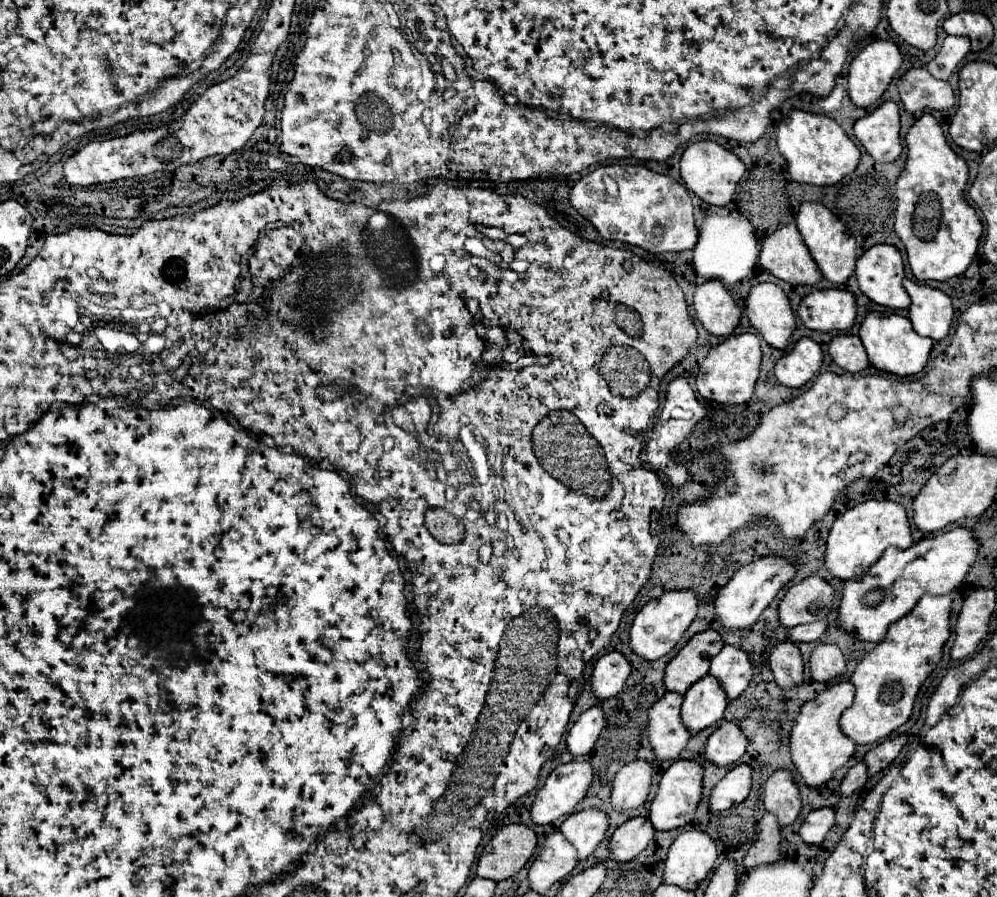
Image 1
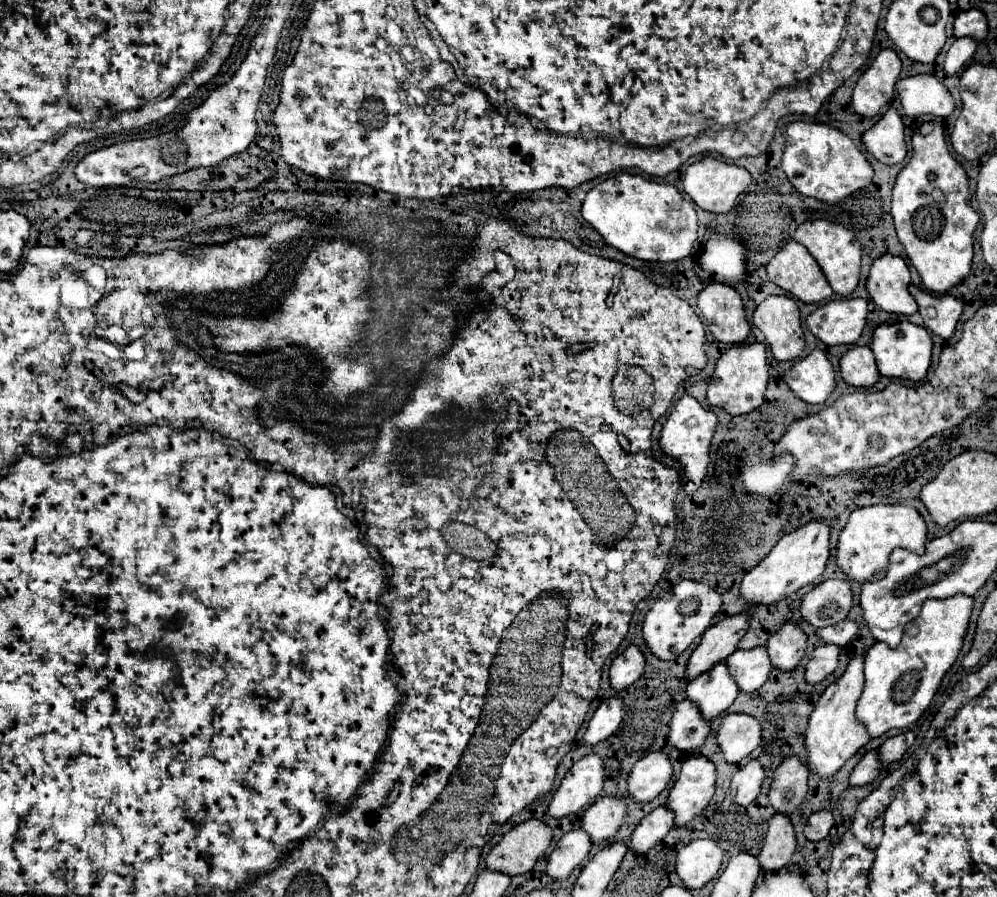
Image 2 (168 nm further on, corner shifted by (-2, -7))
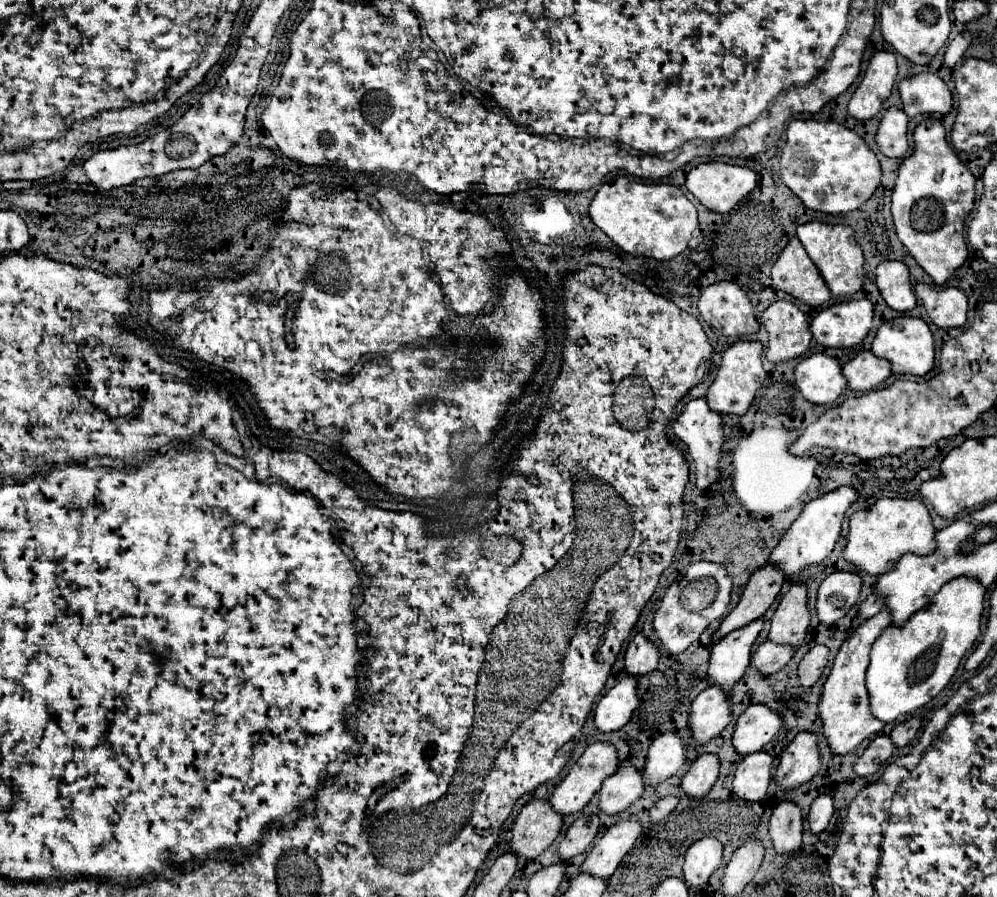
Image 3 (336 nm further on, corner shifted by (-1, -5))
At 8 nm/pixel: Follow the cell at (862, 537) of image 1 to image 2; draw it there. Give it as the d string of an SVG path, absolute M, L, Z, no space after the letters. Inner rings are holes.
M870 505L850 513L846 527L840 533L836 563L848 575L850 581L866 583L878 581L886 575L888 557L896 549L908 549L916 553L926 551L926 523L922 515L910 505Z

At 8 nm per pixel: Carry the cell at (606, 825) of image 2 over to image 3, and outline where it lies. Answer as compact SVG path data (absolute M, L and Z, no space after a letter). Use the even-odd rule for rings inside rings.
M621 767L617 773L603 781L599 791L599 811L613 817L625 811L631 803L635 803L643 793L641 771L635 767Z

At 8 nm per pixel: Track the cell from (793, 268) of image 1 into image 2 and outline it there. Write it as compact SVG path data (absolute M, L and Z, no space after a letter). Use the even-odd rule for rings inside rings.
M790 241L780 249L770 259L766 271L770 281L804 303L818 303L834 293L816 259L798 241Z

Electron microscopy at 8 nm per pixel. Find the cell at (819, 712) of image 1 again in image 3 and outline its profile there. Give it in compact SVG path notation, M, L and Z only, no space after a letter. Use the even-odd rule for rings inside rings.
M887 607L881 609L877 617L871 617L863 625L859 625L841 645L839 653L835 655L831 673L823 685L823 693L819 697L819 719L821 719L821 733L827 739L831 751L835 755L845 755L849 751L855 751L855 747L867 739L869 735L875 735L883 729L883 723L871 715L869 709L869 697L865 689L865 671L869 665L869 651L875 643L875 639L883 633L887 627L887 621L891 621Z

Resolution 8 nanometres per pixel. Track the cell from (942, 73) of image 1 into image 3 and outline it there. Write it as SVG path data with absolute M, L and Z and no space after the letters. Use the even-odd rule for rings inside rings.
M963 31L961 35L957 35L957 37L949 43L949 47L947 47L947 51L945 51L945 65L947 65L947 67L955 67L955 65L963 59L969 43L971 43L971 33L969 33L969 31Z

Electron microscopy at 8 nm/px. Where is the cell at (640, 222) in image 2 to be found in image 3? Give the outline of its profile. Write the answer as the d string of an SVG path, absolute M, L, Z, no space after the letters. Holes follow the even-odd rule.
M621 175L613 183L603 183L589 205L593 223L611 237L623 251L657 261L669 261L687 249L697 229L697 209L675 185L639 183Z

